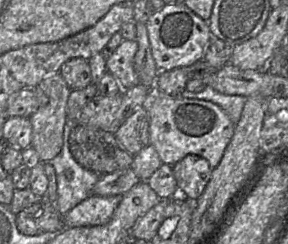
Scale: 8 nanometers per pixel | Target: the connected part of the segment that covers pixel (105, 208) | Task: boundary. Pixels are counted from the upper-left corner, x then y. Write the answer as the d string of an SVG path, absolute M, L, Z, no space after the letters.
M91 195L63 215L65 228L104 225L121 201L122 195Z

